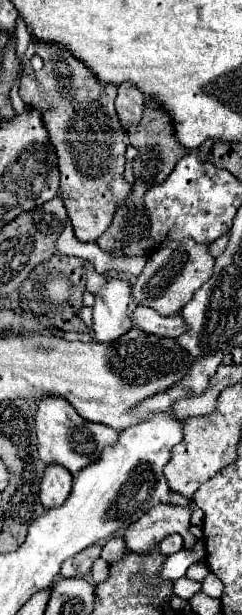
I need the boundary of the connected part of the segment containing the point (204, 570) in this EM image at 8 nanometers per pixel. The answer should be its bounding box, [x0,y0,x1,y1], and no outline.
[186,560,210,582]

